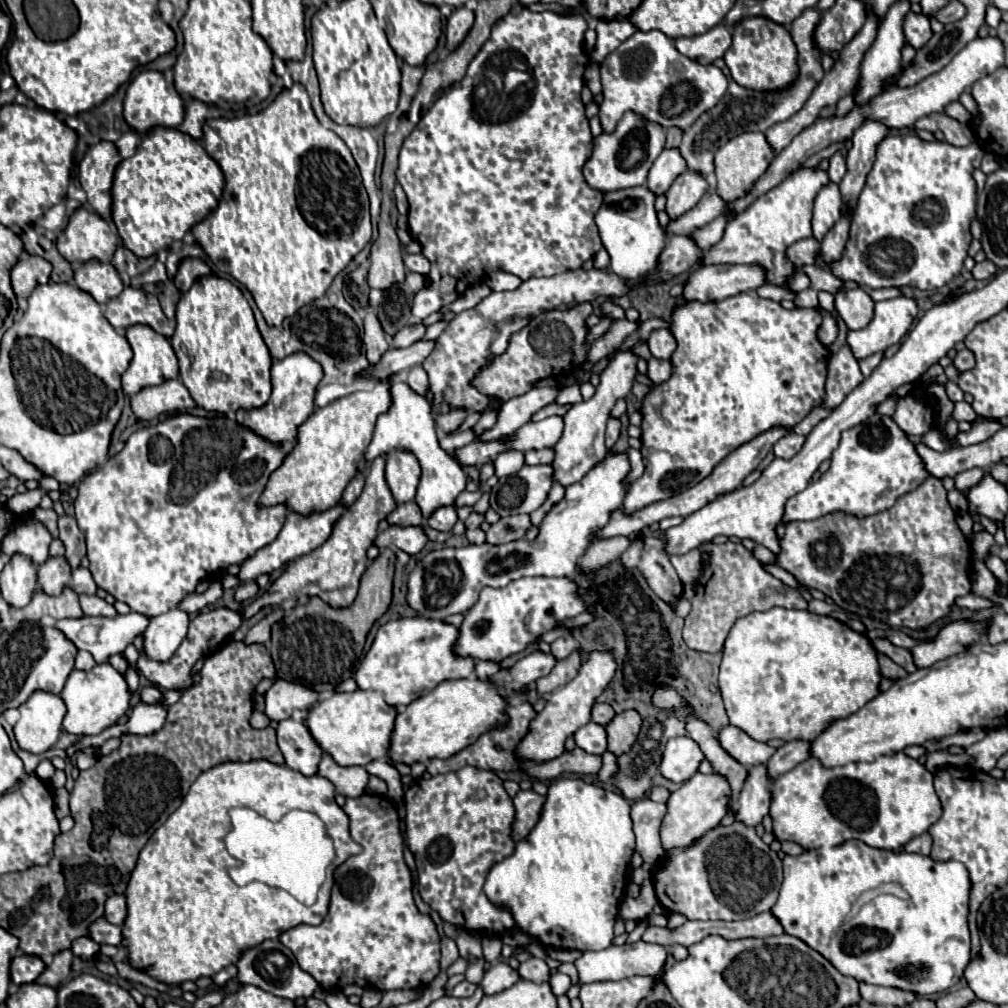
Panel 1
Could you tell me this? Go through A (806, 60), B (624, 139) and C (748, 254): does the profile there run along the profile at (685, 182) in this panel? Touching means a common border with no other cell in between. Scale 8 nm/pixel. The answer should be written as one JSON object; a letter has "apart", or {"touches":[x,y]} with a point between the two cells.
{"A":{"touches":[697,172]},"B":"apart","C":"apart"}

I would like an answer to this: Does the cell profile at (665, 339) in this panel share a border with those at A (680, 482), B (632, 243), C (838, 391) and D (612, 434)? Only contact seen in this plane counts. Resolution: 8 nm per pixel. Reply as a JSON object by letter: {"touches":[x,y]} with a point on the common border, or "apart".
{"A":{"touches":[675,342]},"B":"apart","C":"apart","D":"apart"}

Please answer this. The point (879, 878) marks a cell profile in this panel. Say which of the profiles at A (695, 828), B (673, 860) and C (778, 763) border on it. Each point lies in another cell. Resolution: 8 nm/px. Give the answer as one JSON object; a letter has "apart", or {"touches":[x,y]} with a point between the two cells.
{"A":"apart","B":{"touches":[780,886]},"C":"apart"}

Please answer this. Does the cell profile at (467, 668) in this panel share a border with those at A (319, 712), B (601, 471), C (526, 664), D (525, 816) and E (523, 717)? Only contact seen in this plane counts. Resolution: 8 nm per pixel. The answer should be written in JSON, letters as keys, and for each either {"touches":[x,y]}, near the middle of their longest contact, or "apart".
{"A":{"touches":[383,696]},"B":{"touches":[429,617]},"C":"apart","D":"apart","E":"apart"}

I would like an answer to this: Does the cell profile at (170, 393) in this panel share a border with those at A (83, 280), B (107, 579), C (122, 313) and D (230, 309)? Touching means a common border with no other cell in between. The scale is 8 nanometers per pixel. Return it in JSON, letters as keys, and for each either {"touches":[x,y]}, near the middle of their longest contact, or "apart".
{"A":"apart","B":{"touches":[175,412]},"C":"apart","D":{"touches":[187,390]}}

